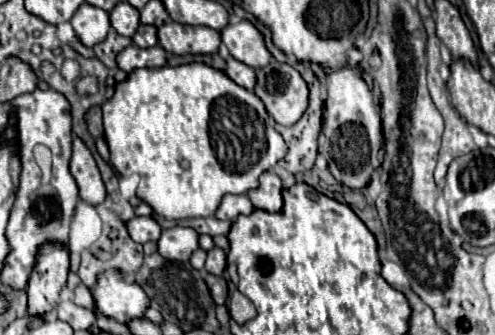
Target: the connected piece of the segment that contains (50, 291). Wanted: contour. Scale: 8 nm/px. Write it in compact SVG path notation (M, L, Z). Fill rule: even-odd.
M44 244L38 262L28 280L28 316L44 318L58 304L58 296L66 286L68 250L60 244Z

